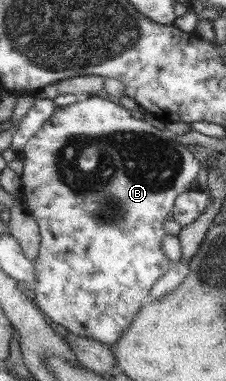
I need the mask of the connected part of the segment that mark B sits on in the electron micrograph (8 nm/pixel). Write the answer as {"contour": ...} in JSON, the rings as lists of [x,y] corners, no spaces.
{"contour":[[[97,95],[81,96],[74,103],[57,106],[41,129],[29,138],[17,155],[23,161],[22,174],[19,176],[19,192],[23,199],[23,206],[38,225],[40,235],[38,254],[32,261],[34,269],[33,302],[49,321],[65,327],[68,332],[77,337],[98,341],[111,349],[111,345],[115,345],[115,342],[135,319],[151,286],[171,266],[171,261],[165,257],[162,248],[162,239],[166,234],[163,231],[163,221],[168,218],[167,213],[172,211],[177,194],[193,189],[201,181],[203,173],[199,168],[199,162],[189,152],[188,147],[180,145],[175,140],[174,134],[169,130],[157,130],[143,119],[134,119],[129,114],[129,110]]]}

